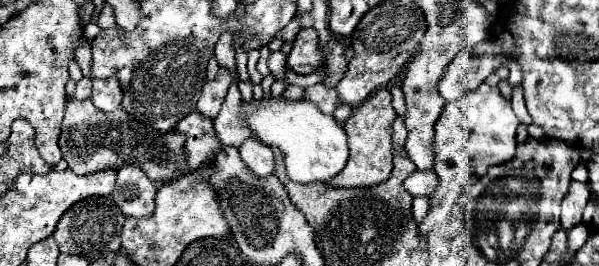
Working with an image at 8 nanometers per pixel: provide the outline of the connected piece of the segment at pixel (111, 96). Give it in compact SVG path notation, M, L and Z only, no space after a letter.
M92 79L92 103L100 111L116 111L122 101L122 89L116 79Z

